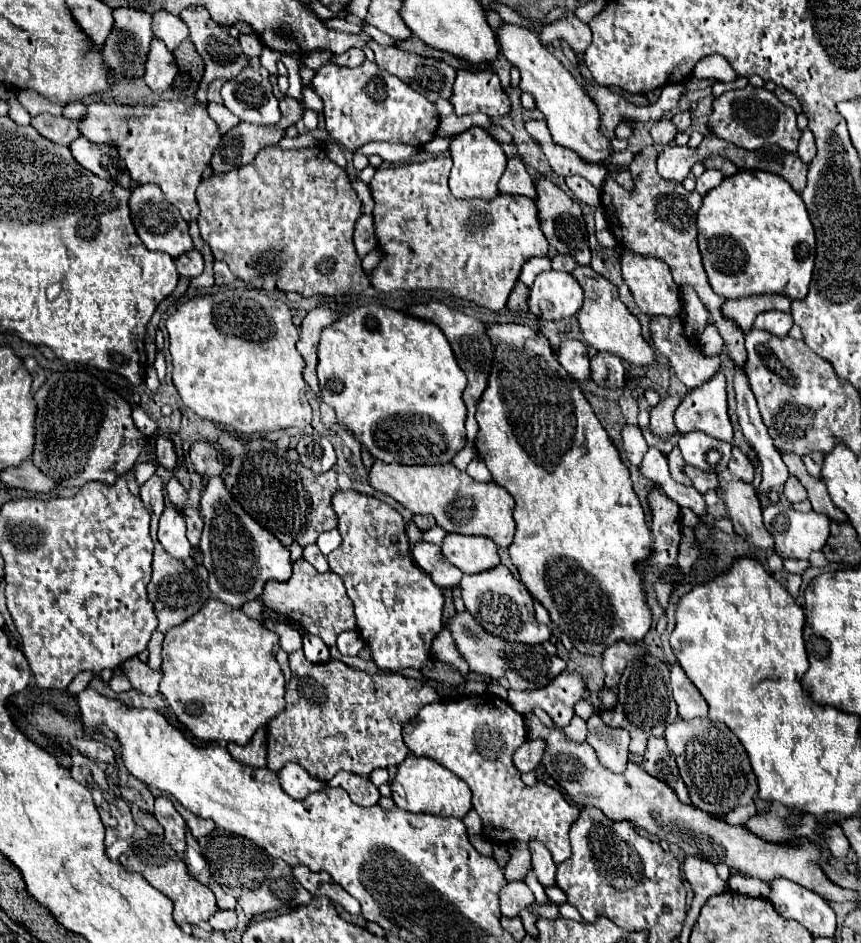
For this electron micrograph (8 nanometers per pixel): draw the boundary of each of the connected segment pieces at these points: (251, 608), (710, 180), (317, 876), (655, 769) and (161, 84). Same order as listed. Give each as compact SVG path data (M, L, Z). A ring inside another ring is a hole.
M252 600L251 602L245 603L241 609L249 617L258 619L262 624L264 623L264 618L262 616L263 607L260 605L259 601Z
M706 169L706 171L696 179L696 191L698 191L700 195L706 195L712 187L720 185L722 179L724 179L724 175L722 175L720 171L716 171L716 169Z
M296 865L296 867L292 867L292 875L312 895L330 897L336 905L340 905L342 909L346 909L352 915L360 913L360 903L350 893L346 893L338 883L334 883L328 877L328 873L314 873L308 867L304 867L304 865Z
M650 737L648 739L648 749L644 753L642 769L646 773L654 775L656 779L664 781L668 787L672 787L682 803L690 803L688 789L686 789L686 785L678 773L676 761L674 761L674 753L670 753L670 749L666 747L666 741L662 737Z
M154 39L146 61L146 75L144 75L146 85L154 93L164 93L172 85L176 73L178 73L178 67L176 67L174 55L166 49L162 41Z

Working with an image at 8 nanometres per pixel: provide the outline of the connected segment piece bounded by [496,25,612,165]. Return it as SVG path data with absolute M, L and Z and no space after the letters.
M504 25L496 33L500 37L500 47L502 47L502 53L506 55L506 59L520 69L518 87L522 91L528 91L534 97L536 107L544 113L552 141L560 147L572 149L586 163L602 165L606 161L606 157L610 157L610 153L612 153L610 139L602 137L598 107L584 93L584 89L578 85L578 81L572 77L572 73L540 43L538 35L532 29Z

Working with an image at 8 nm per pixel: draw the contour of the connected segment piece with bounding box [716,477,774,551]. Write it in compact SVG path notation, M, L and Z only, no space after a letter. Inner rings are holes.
M720 477L716 493L726 503L730 521L734 523L734 531L752 547L764 551L772 549L774 539L762 523L762 507L756 489L750 483L742 483L738 479L726 481L724 477Z

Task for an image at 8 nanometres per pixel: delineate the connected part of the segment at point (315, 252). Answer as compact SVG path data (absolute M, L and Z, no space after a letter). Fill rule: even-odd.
M266 145L252 163L202 179L196 199L200 205L200 235L210 245L214 259L224 261L236 277L252 287L272 291L272 285L276 285L280 291L296 291L304 297L356 295L370 287L352 243L354 223L362 215L360 199L346 171L332 163L322 147L282 149L280 145Z

